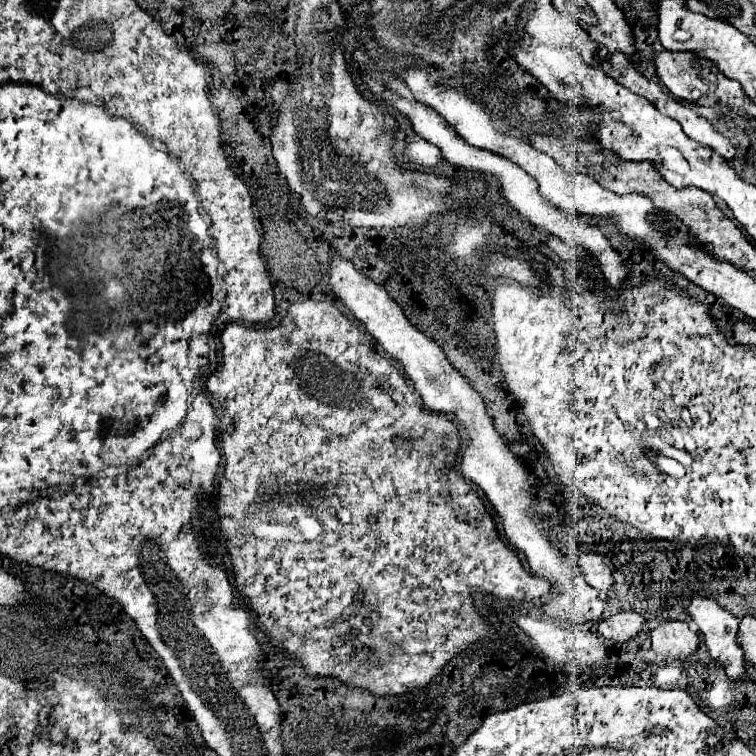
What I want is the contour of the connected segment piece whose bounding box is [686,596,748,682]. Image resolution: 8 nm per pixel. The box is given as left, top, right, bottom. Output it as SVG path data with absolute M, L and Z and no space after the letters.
M690 598L690 604L686 608L686 612L692 616L694 624L700 628L700 634L704 636L704 644L710 652L710 656L724 666L728 680L732 682L746 682L746 662L744 662L744 650L740 650L740 642L736 642L736 634L738 634L738 624L740 620L736 616L732 616L730 612L722 610L712 598Z

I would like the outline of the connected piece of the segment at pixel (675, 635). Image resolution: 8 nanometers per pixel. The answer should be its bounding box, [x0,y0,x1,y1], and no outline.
[650,622,698,660]

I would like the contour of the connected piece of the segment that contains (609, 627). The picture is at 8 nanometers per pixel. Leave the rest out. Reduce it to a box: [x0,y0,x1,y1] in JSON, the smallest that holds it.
[598,612,646,642]

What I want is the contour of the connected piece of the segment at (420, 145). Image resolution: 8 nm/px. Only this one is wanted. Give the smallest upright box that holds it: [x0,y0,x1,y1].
[404,138,442,168]

